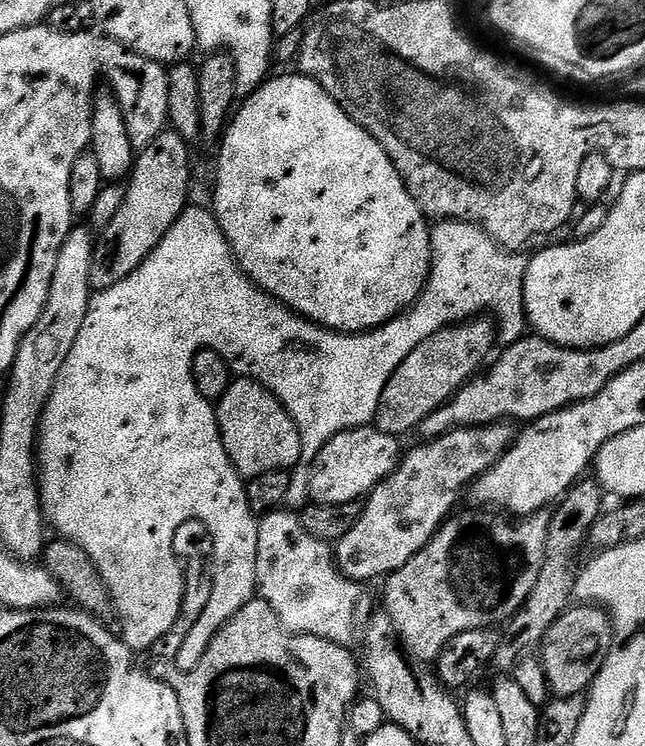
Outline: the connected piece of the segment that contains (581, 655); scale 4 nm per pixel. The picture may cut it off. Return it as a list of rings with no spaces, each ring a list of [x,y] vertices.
[[[572,606],[557,618],[544,633],[538,652],[544,666],[551,695],[556,698],[576,698],[587,693],[598,674],[600,664],[612,643],[612,623],[607,612],[599,606]]]

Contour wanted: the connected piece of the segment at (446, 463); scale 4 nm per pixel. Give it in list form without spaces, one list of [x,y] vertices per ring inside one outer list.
[[[504,422],[482,428],[458,428],[436,440],[421,443],[421,448],[414,449],[409,456],[407,453],[396,465],[396,470],[391,472],[367,497],[363,505],[364,513],[357,518],[356,525],[353,528],[349,527],[335,545],[336,567],[348,579],[365,582],[364,580],[370,579],[371,576],[384,578],[406,566],[406,562],[410,562],[410,558],[417,556],[427,546],[437,528],[448,519],[456,502],[456,492],[462,491],[464,487],[465,491],[476,477],[483,474],[487,468],[491,468],[508,449],[508,445],[514,439],[514,432],[508,428],[511,427]]]

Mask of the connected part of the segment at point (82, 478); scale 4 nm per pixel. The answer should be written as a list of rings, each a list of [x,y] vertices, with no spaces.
[[[185,207],[182,215],[174,222],[174,226],[170,226],[170,230],[158,242],[156,249],[140,263],[136,270],[126,278],[122,278],[114,286],[110,286],[101,292],[96,292],[89,299],[86,318],[82,322],[82,330],[78,330],[78,338],[74,338],[74,346],[70,346],[70,354],[66,354],[66,362],[62,362],[62,370],[54,382],[48,404],[44,407],[43,414],[40,415],[38,429],[38,487],[40,490],[40,503],[47,523],[51,527],[53,524],[60,531],[57,533],[63,539],[71,540],[73,544],[76,544],[82,550],[86,550],[86,554],[90,554],[94,566],[100,571],[100,577],[103,578],[104,584],[108,587],[108,592],[112,596],[114,612],[118,620],[120,616],[120,624],[124,627],[122,639],[133,650],[148,648],[151,644],[158,643],[171,628],[175,629],[177,627],[178,598],[176,595],[173,598],[168,598],[168,594],[154,594],[154,614],[152,614],[152,620],[150,620],[150,606],[152,606],[150,604],[152,602],[150,588],[152,588],[152,582],[154,582],[152,572],[160,570],[158,556],[162,554],[162,548],[164,548],[162,544],[166,542],[166,540],[160,540],[160,534],[162,534],[162,530],[168,530],[166,526],[160,526],[160,518],[166,514],[164,508],[168,508],[168,502],[174,500],[176,494],[182,494],[182,496],[178,496],[180,500],[188,500],[188,494],[190,494],[190,500],[194,500],[192,494],[200,494],[200,498],[214,498],[214,500],[210,500],[210,502],[214,502],[210,512],[202,514],[202,517],[206,516],[204,526],[208,533],[214,534],[214,538],[218,538],[218,554],[222,554],[224,558],[222,556],[218,558],[216,583],[209,590],[210,600],[207,603],[206,610],[202,612],[199,621],[194,622],[187,629],[188,637],[185,638],[184,645],[180,648],[180,656],[184,659],[183,667],[185,669],[198,666],[202,654],[208,648],[208,643],[220,631],[220,627],[231,616],[238,614],[238,610],[242,610],[242,606],[249,604],[258,592],[256,587],[256,555],[258,554],[258,530],[260,526],[257,517],[250,514],[246,499],[245,481],[236,468],[233,467],[229,456],[225,452],[225,446],[221,441],[220,430],[217,426],[215,405],[211,401],[202,400],[198,394],[197,387],[194,386],[192,360],[197,352],[203,348],[210,349],[212,352],[219,354],[228,363],[229,369],[237,377],[251,378],[259,382],[263,388],[267,388],[279,400],[280,405],[291,414],[294,426],[300,435],[303,459],[311,462],[320,453],[322,446],[326,446],[326,442],[330,442],[330,438],[334,438],[351,428],[363,428],[373,423],[376,416],[376,407],[380,404],[382,390],[386,388],[386,382],[394,374],[394,370],[398,370],[401,362],[426,338],[430,338],[436,332],[441,332],[443,328],[450,328],[461,322],[483,317],[485,314],[491,314],[494,317],[499,331],[501,328],[508,335],[507,339],[509,341],[521,339],[526,332],[524,297],[522,295],[524,277],[517,273],[515,276],[512,272],[506,273],[505,276],[500,273],[500,267],[504,264],[505,253],[497,250],[492,241],[475,224],[465,224],[457,220],[445,220],[437,223],[431,229],[432,266],[428,270],[428,282],[424,285],[424,291],[421,292],[415,304],[401,312],[395,320],[387,320],[380,328],[364,330],[359,334],[341,334],[339,331],[309,322],[305,317],[296,315],[295,312],[285,308],[279,301],[273,300],[267,293],[260,291],[240,271],[235,259],[230,255],[228,240],[221,234],[220,223],[217,222],[215,215],[207,207],[204,207],[205,209],[192,207]]]

